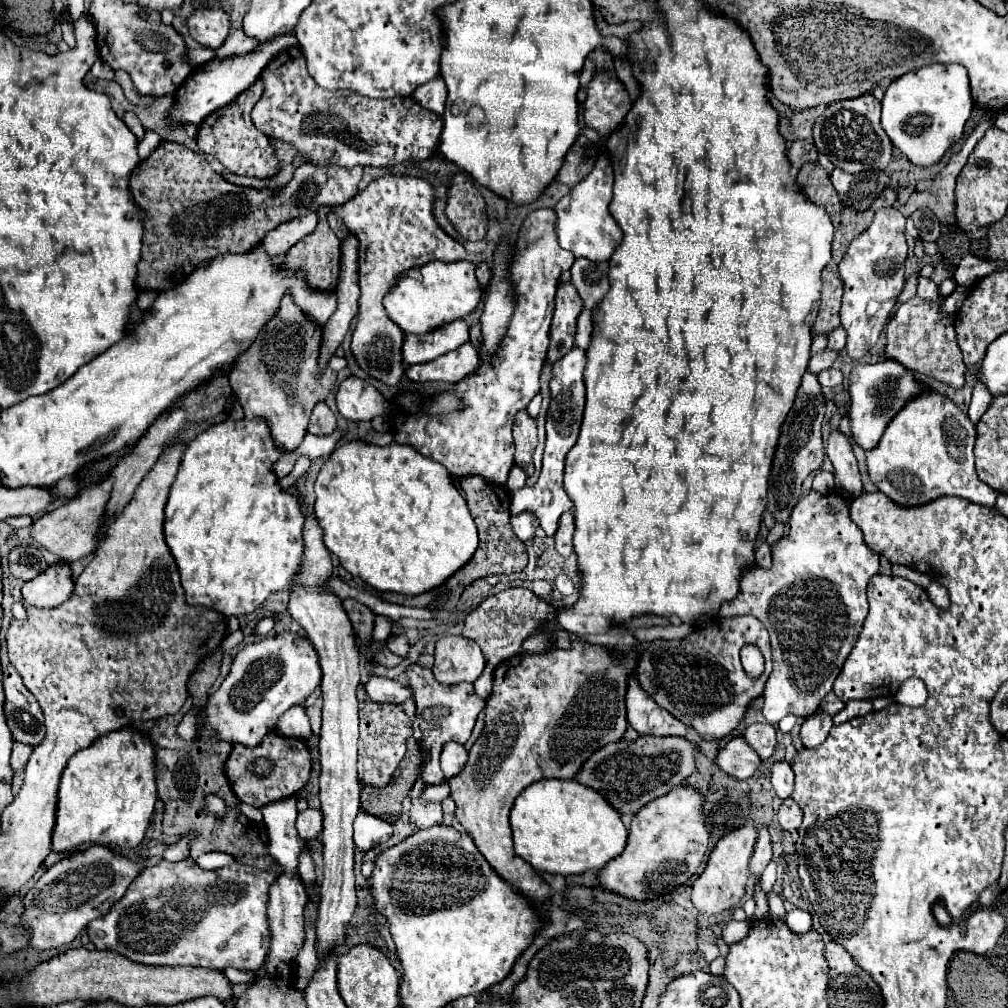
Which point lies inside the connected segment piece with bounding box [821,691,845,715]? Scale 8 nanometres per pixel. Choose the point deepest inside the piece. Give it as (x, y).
(832, 705)

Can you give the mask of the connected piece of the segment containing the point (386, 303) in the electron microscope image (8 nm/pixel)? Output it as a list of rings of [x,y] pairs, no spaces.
[[[455,261],[455,263],[425,263],[421,267],[413,267],[397,277],[393,289],[383,297],[383,307],[393,323],[397,323],[403,333],[425,335],[443,323],[463,319],[469,315],[483,291],[475,279],[475,263],[471,261]]]

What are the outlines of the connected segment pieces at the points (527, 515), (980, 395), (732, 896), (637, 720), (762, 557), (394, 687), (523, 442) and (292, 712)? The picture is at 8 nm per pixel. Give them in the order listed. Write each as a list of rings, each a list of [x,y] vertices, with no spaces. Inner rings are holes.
[[[523,511],[523,513],[515,515],[515,517],[511,517],[511,527],[513,527],[515,535],[521,541],[527,541],[527,539],[533,537],[535,529],[539,527],[539,523],[537,523],[537,519],[535,519],[535,515],[531,511]]]
[[[976,383],[969,409],[967,409],[967,417],[969,417],[969,421],[977,423],[977,421],[981,419],[981,413],[985,413],[985,407],[989,407],[989,401],[991,401],[991,393],[989,393],[989,390],[983,383]]]
[[[751,819],[745,821],[737,831],[731,831],[727,837],[721,837],[717,841],[715,849],[709,855],[705,871],[693,883],[691,899],[701,913],[715,915],[735,907],[741,901],[741,897],[745,895],[745,883],[749,879],[749,857],[755,849],[755,841],[757,841],[757,827]]]
[[[631,677],[629,681],[629,693],[625,703],[627,703],[627,719],[639,735],[683,737],[687,731],[687,727],[681,721],[673,719],[671,713],[665,713],[665,709],[655,705],[651,697],[645,697],[635,677]]]
[[[761,543],[761,545],[757,547],[757,551],[755,551],[755,561],[757,561],[757,565],[761,565],[761,567],[769,567],[769,565],[771,565],[771,549],[769,549],[767,543]]]
[[[371,677],[365,689],[369,697],[379,703],[405,703],[407,699],[413,697],[413,691],[409,687],[387,677]]]
[[[519,411],[513,423],[513,439],[515,439],[515,463],[525,471],[525,475],[533,475],[533,451],[537,445],[537,425],[535,419],[529,417],[527,411]]]
[[[293,705],[289,711],[281,715],[281,721],[277,723],[277,733],[279,735],[295,735],[295,737],[311,737],[311,727],[309,719],[305,715],[305,709],[301,705]]]

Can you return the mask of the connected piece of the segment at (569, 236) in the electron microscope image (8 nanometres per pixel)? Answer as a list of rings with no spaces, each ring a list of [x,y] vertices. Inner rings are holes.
[[[601,155],[595,161],[591,173],[553,207],[557,213],[555,223],[557,241],[563,249],[571,251],[575,259],[585,257],[589,261],[609,261],[615,247],[621,243],[621,229],[607,209],[611,201],[611,185],[613,185],[613,169],[609,165],[607,155]]]

